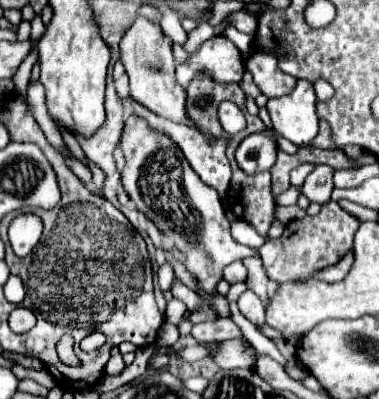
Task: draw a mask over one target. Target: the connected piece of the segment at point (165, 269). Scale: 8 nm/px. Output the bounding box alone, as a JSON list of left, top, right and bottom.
[158,261,174,291]

